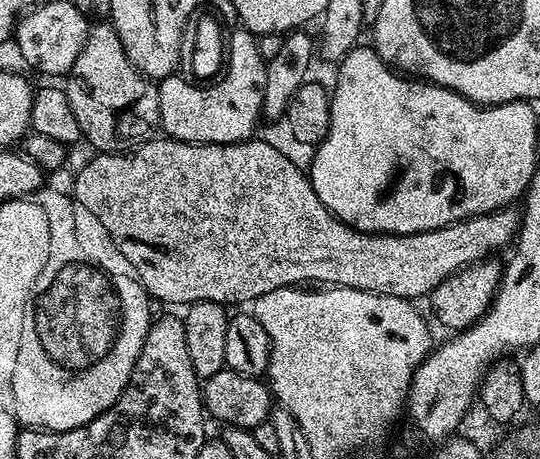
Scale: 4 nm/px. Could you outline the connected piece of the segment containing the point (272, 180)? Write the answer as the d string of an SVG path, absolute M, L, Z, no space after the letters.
M154 137L131 151L97 153L92 157L94 159L90 163L82 165L81 172L78 173L77 180L73 183L72 198L79 206L89 210L99 219L103 229L112 237L114 245L134 267L142 287L156 302L158 299L161 303L182 303L182 305L203 301L222 305L249 303L252 299L263 298L264 295L272 296L275 289L292 288L293 283L309 283L312 279L317 282L317 285L363 289L376 295L403 297L410 301L418 301L417 299L423 298L424 295L425 298L432 296L433 290L443 281L447 281L447 277L456 275L458 271L471 266L472 263L479 263L482 259L490 258L494 254L492 251L501 251L505 246L508 248L516 240L519 230L518 212L516 210L513 212L513 209L502 209L490 211L488 215L473 215L469 219L462 219L460 223L452 223L434 231L411 233L410 235L372 235L369 231L356 231L354 227L340 223L327 209L327 205L323 205L323 201L319 201L308 174L302 168L300 171L279 148L264 143L260 137L247 139L243 143L184 143L168 137Z

